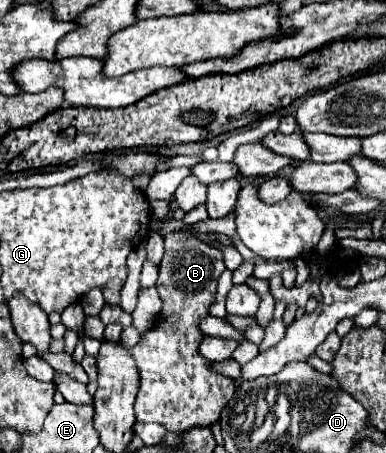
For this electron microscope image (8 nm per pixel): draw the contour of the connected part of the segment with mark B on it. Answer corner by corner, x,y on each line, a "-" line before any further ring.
169,232
163,238
165,238
165,256
159,264
159,278
157,278
157,290
161,294
163,308
159,312
155,326
143,334
141,342
135,348
131,348
131,354
141,374
141,386
135,400
135,416
139,422
157,422
165,426
167,432
183,434
197,426
213,426
219,420
221,410
235,392
235,382
227,376
213,372
209,368
211,362
207,362
197,350
199,342
203,340
203,334
199,330
199,320
207,316
207,310
215,300
217,280
225,270
225,264
223,264
223,254
217,248
197,240
195,236
187,236
185,232

